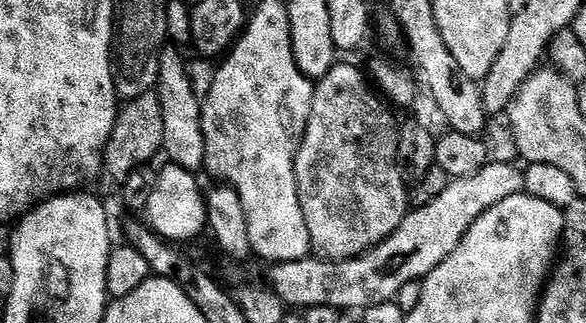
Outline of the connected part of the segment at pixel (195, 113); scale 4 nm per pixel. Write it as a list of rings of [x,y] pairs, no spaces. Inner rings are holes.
[[[175,46],[164,47],[159,54],[159,82],[157,91],[161,102],[163,119],[163,146],[167,160],[179,167],[187,168],[191,173],[198,173],[203,168],[205,158],[205,138],[201,130],[203,106],[200,93],[191,89],[191,76],[179,57],[180,49]]]

